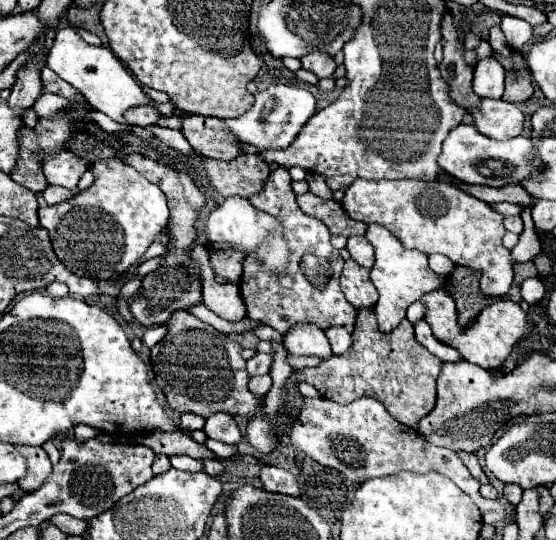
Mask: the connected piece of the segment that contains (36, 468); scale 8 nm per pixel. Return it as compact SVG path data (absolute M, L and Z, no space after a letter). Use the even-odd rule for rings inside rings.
M17 444L17 450L27 460L27 474L23 478L19 478L19 488L25 490L25 492L33 492L51 474L51 460L49 460L49 456L45 454L45 450L41 446Z

